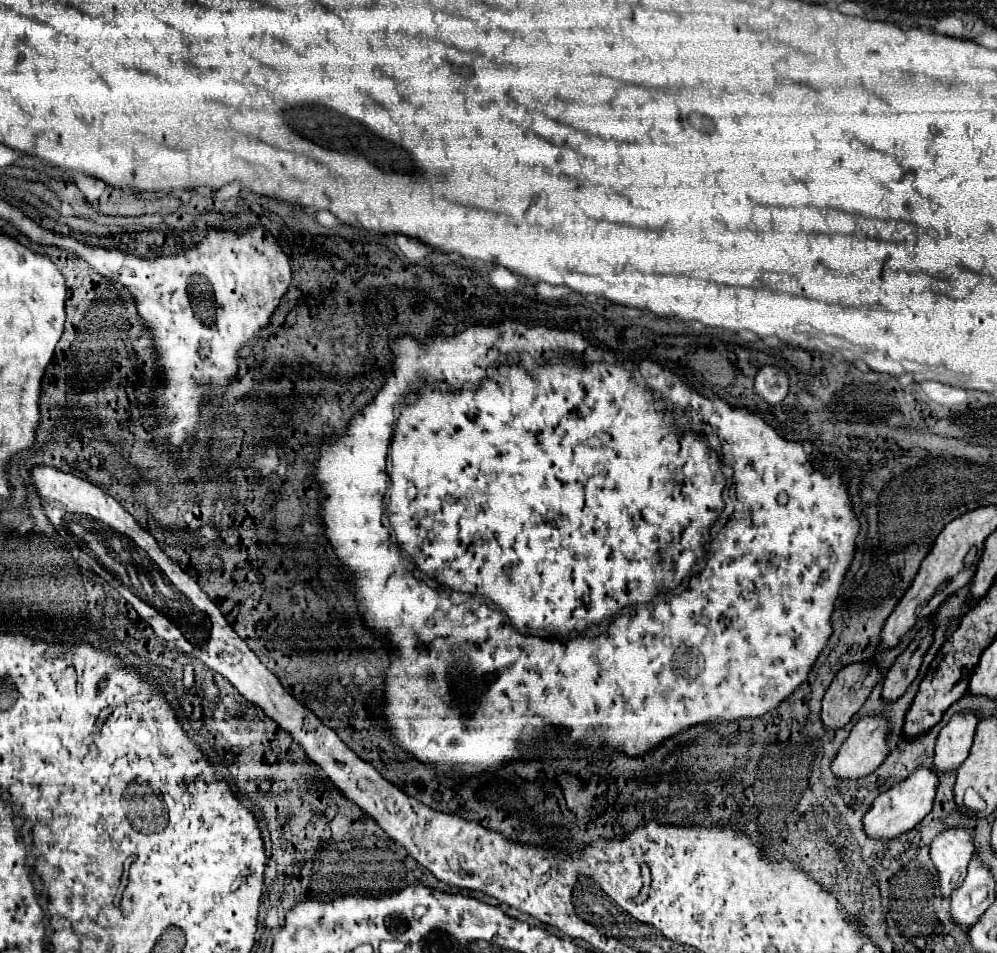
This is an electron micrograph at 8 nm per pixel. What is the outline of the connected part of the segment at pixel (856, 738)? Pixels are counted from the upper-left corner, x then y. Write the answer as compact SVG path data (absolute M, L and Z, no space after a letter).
M879 716L861 718L831 762L831 772L841 780L869 776L887 756L887 722Z

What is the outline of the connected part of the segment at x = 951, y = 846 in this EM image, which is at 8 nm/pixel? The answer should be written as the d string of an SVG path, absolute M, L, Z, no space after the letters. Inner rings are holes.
M965 828L945 830L931 842L931 860L939 872L943 898L949 898L951 892L961 886L973 854L975 848L971 840L971 830Z

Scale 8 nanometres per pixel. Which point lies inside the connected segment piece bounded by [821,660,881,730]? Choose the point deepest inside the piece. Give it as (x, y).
(851, 686)

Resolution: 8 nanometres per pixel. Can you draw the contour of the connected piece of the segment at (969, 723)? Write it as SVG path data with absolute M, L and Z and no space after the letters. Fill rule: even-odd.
M955 714L951 718L951 722L937 736L933 758L935 772L953 772L961 766L973 744L977 724L979 720L975 714Z

